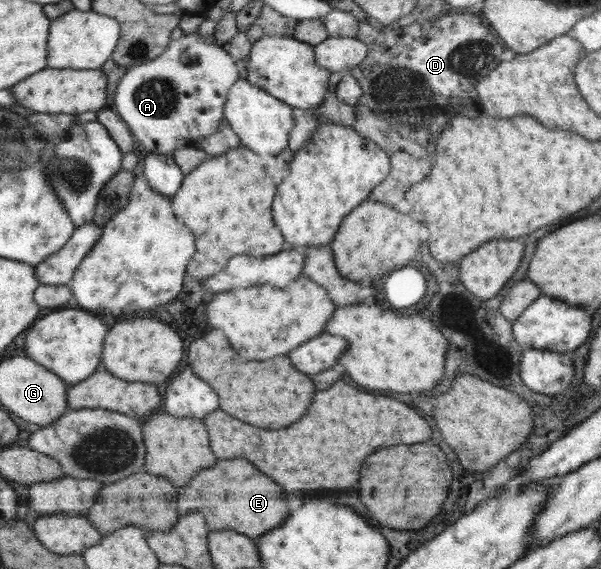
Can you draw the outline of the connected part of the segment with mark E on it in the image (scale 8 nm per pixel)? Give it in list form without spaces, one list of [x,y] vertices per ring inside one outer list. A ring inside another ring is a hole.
[[[244,458],[219,459],[212,468],[199,470],[186,486],[178,490],[179,517],[201,511],[209,532],[234,530],[255,540],[268,530],[280,527],[290,516],[284,490]]]

